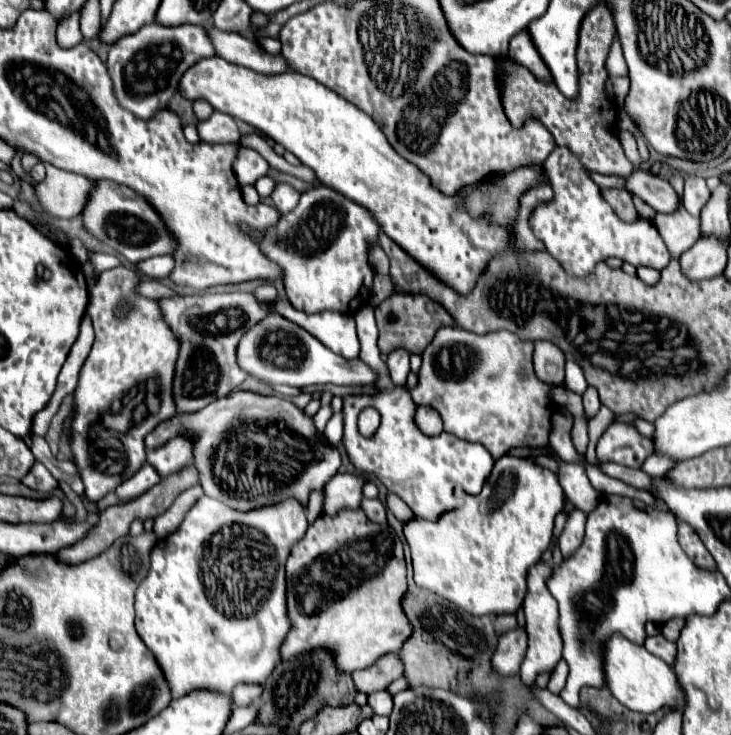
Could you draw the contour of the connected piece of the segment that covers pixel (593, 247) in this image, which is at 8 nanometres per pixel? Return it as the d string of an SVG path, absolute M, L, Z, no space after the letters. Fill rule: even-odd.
M556 147L542 167L550 179L554 199L534 207L530 213L530 227L546 245L546 251L558 259L570 275L584 277L608 257L618 257L634 267L646 265L664 269L668 265L672 257L654 223L644 217L638 217L632 223L622 221L602 197L600 187L590 179L586 167L582 167L566 147Z

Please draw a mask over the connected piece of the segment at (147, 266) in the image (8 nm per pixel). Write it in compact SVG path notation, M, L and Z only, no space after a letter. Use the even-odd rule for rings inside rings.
M156 255L154 259L146 259L146 263L138 263L136 269L138 273L142 273L144 277L168 277L168 273L174 267L174 259L172 255Z

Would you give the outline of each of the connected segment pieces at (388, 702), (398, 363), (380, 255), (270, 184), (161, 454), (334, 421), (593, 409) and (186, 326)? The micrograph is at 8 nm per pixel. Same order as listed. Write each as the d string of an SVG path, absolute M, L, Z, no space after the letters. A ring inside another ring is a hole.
M378 691L378 693L368 695L368 705L372 707L374 715L388 717L392 711L392 697L388 695L388 691Z
M396 349L394 353L388 355L388 371L390 371L390 377L396 385L406 385L406 377L410 373L410 361L408 361L410 353L404 351L404 349Z
M378 243L370 245L370 249L368 249L368 259L370 259L370 265L372 265L372 269L374 269L376 273L382 273L382 275L388 273L388 257L386 257L386 253L382 251L382 247L380 247Z
M262 177L262 179L258 179L258 181L254 183L256 191L260 193L260 197L270 197L270 195L274 193L274 185L276 185L276 181L270 179L270 177Z
M176 437L170 443L148 451L148 463L158 471L160 477L178 473L182 467L192 463L192 443L186 437Z
M332 415L332 419L328 421L326 429L324 429L326 441L330 445L338 445L342 439L342 415Z
M588 387L586 393L584 393L584 411L586 411L586 417L592 419L600 409L600 401L598 401L598 393L594 387Z
M252 293L202 295L202 297L164 297L158 299L164 321L180 343L172 395L176 413L194 413L210 405L214 399L232 393L248 375L236 363L236 345L246 329L266 317L266 309L258 305Z

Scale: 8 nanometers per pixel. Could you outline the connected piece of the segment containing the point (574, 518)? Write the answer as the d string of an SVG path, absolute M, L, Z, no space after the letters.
M574 509L568 517L568 523L560 535L560 551L568 559L574 555L574 551L582 545L584 539L584 525L586 525L586 515L578 509Z

